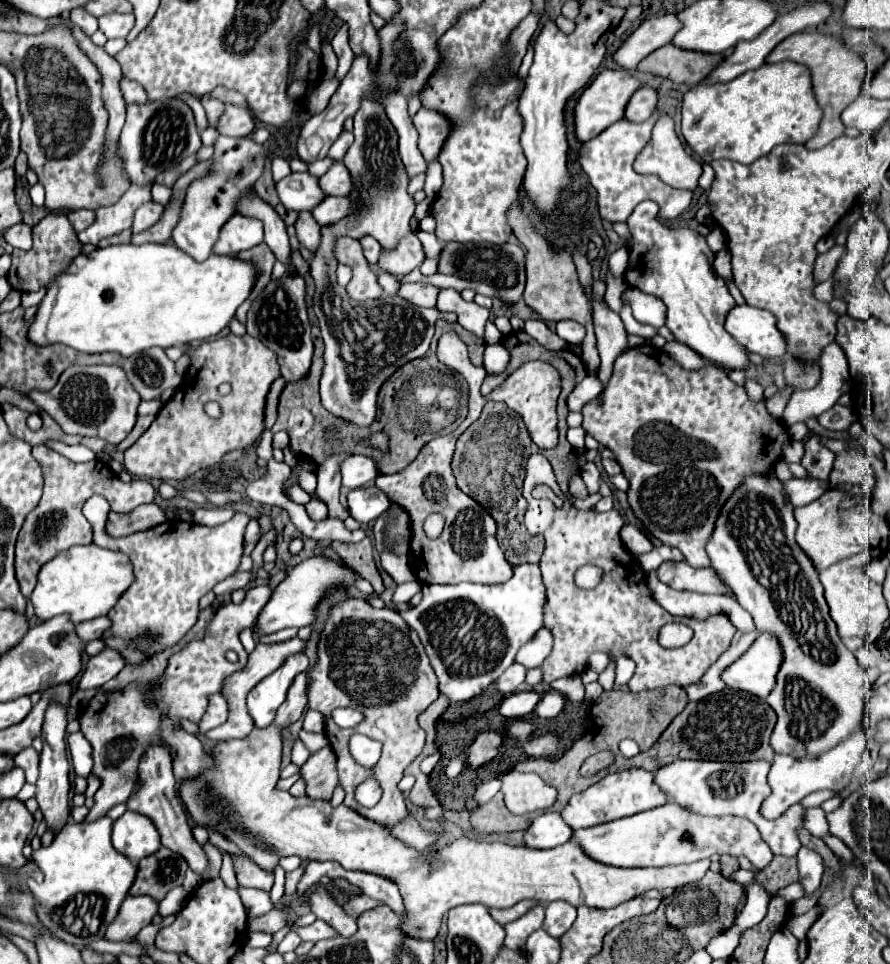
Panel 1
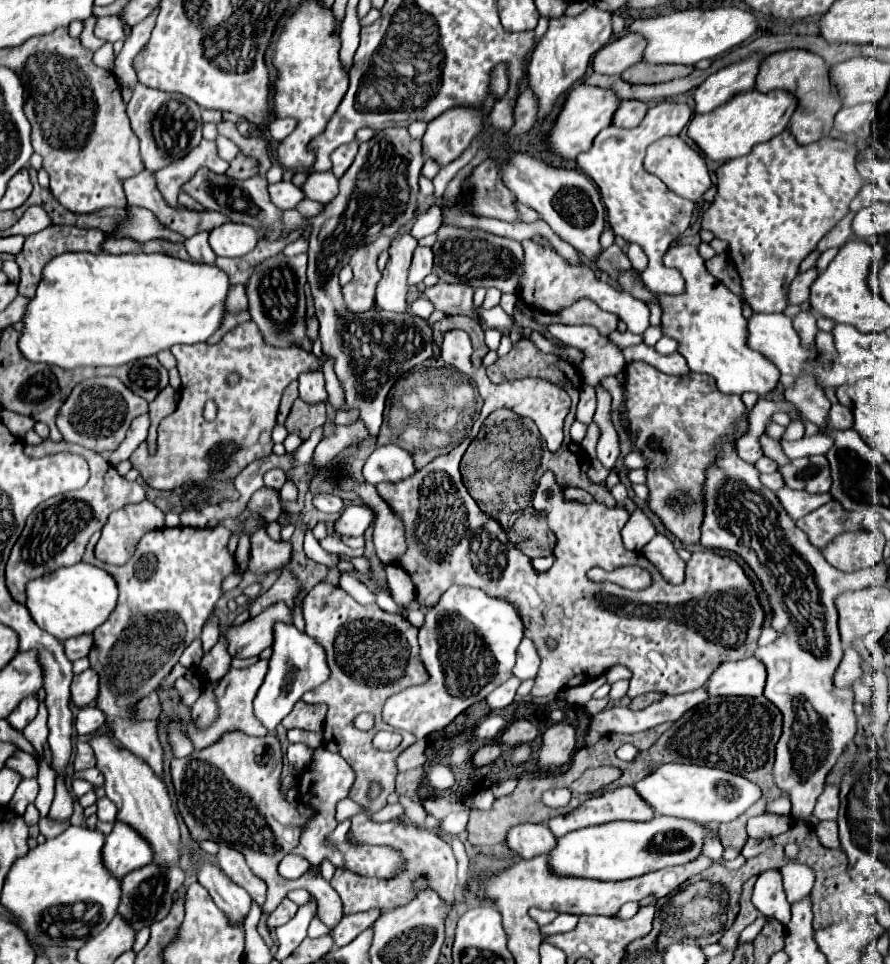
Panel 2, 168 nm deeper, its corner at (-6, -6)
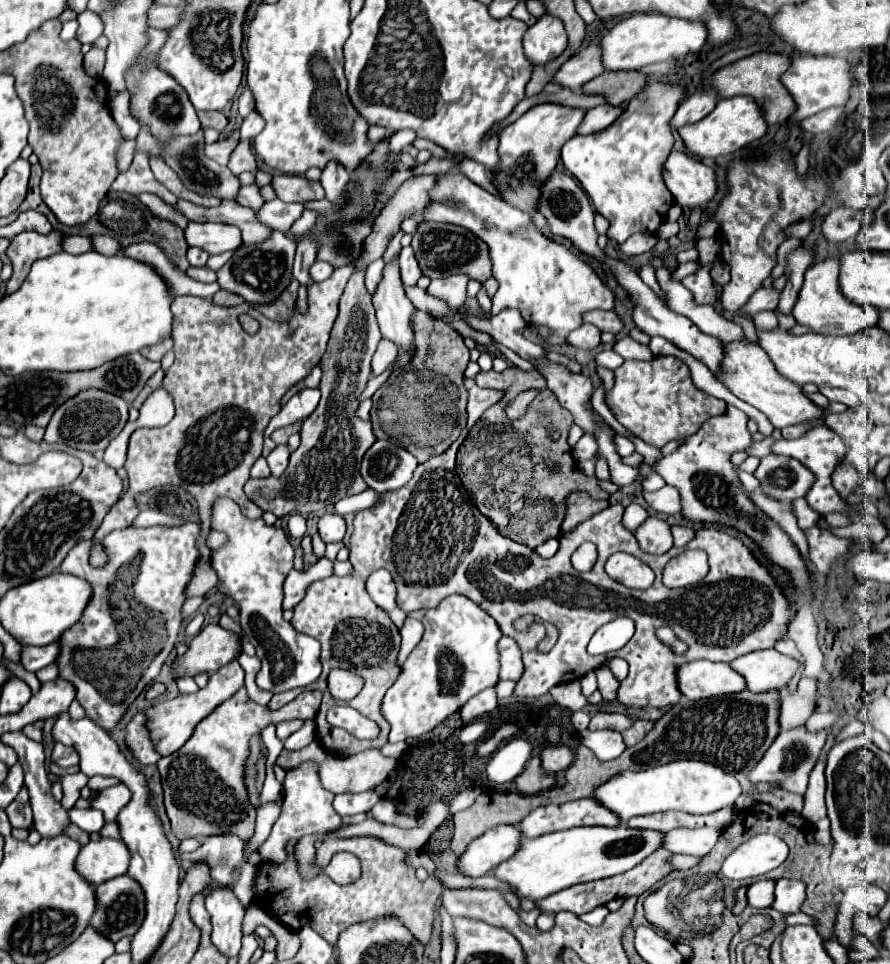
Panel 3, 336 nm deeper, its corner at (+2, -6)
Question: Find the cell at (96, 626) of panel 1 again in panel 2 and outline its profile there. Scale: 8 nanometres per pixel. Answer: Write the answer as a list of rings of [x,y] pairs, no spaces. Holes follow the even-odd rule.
[[[82,634],[78,638],[70,638],[64,642],[64,650],[66,650],[66,656],[74,662],[78,658],[84,658],[88,656],[88,652],[92,650],[94,646],[94,636],[92,634]]]

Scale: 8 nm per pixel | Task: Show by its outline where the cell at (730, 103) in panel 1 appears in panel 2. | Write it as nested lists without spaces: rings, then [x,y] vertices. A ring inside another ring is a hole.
[[[752,88],[746,94],[738,94],[738,98],[730,98],[726,106],[718,106],[718,110],[710,114],[694,114],[688,124],[687,135],[710,160],[726,162],[746,156],[756,144],[768,142],[770,138],[782,134],[790,124],[790,114],[794,114],[796,108],[798,98],[794,98],[794,94],[786,94],[786,90],[770,90],[762,94]]]

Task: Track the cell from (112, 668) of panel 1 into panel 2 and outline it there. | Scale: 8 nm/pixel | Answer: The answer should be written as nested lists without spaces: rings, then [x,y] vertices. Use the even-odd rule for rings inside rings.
[[[84,670],[82,674],[76,674],[70,686],[72,702],[80,708],[88,706],[98,696],[98,690],[100,690],[98,684],[100,684],[100,678],[98,674],[94,674],[94,670]]]

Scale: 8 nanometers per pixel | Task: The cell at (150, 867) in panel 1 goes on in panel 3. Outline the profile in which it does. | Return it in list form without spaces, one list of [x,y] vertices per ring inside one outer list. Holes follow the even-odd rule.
[[[122,874],[118,878],[98,884],[94,894],[96,894],[96,910],[94,916],[90,918],[90,928],[94,928],[98,934],[102,934],[112,942],[118,942],[124,936],[134,936],[138,926],[142,924],[144,902],[146,902],[138,882],[134,882],[128,874]]]

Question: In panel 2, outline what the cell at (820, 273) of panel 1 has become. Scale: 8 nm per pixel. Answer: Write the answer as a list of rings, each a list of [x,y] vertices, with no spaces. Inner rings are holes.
[[[810,268],[802,274],[798,274],[794,278],[794,282],[790,284],[790,292],[788,292],[788,302],[790,304],[802,304],[810,298],[810,286],[814,284],[814,278],[818,278],[818,270]]]

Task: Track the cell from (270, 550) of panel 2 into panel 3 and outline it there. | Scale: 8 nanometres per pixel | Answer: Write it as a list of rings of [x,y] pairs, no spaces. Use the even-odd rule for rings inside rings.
[[[218,498],[212,504],[212,530],[228,536],[228,542],[212,552],[210,566],[218,576],[218,592],[238,606],[240,628],[254,644],[256,656],[262,662],[256,684],[276,694],[318,680],[322,672],[318,642],[306,634],[298,634],[292,624],[282,618],[282,584],[294,560],[294,548],[286,530],[268,526],[262,518],[250,520],[242,516],[238,504],[230,498]]]

